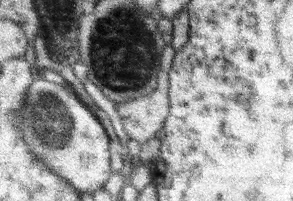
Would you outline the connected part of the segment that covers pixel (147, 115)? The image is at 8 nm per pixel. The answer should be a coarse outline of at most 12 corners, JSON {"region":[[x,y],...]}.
{"region":[[171,74],[144,99],[116,104],[127,134],[156,138],[171,116]]}

